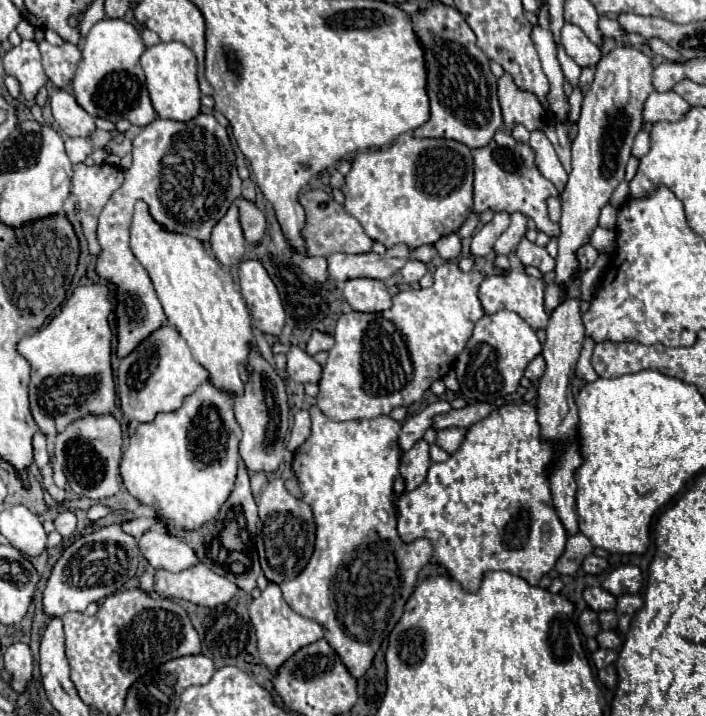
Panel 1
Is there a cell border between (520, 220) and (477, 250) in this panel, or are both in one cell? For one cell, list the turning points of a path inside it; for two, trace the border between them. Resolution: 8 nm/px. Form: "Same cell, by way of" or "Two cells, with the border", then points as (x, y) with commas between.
Two cells, with the border (494, 255), (494, 243), (498, 240), (498, 237), (500, 237), (500, 235), (504, 231), (506, 231), (506, 229), (508, 229), (510, 224), (510, 214)

